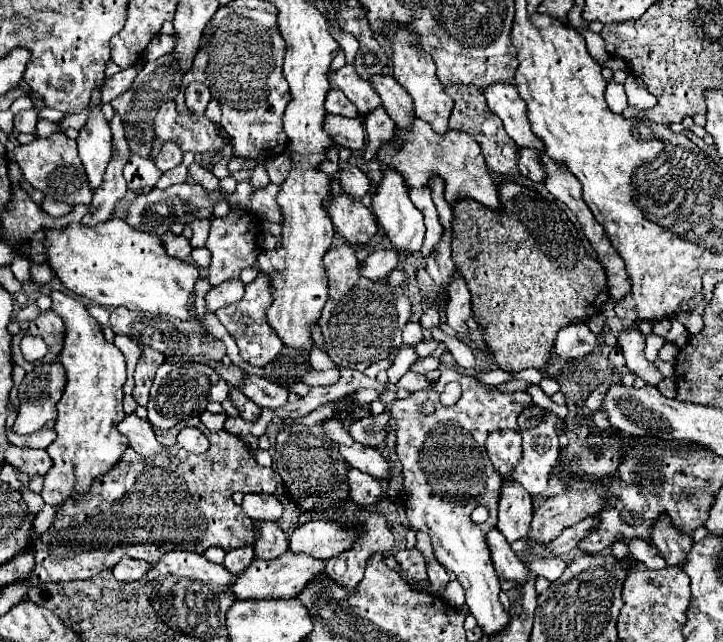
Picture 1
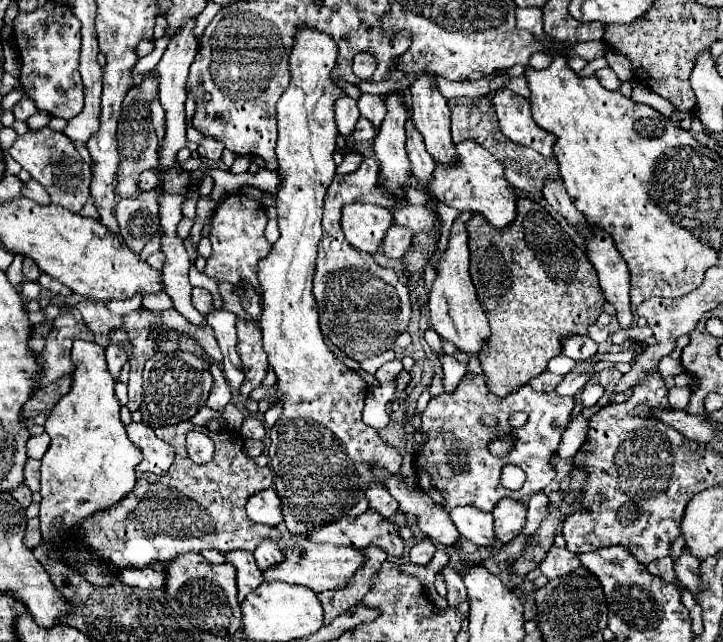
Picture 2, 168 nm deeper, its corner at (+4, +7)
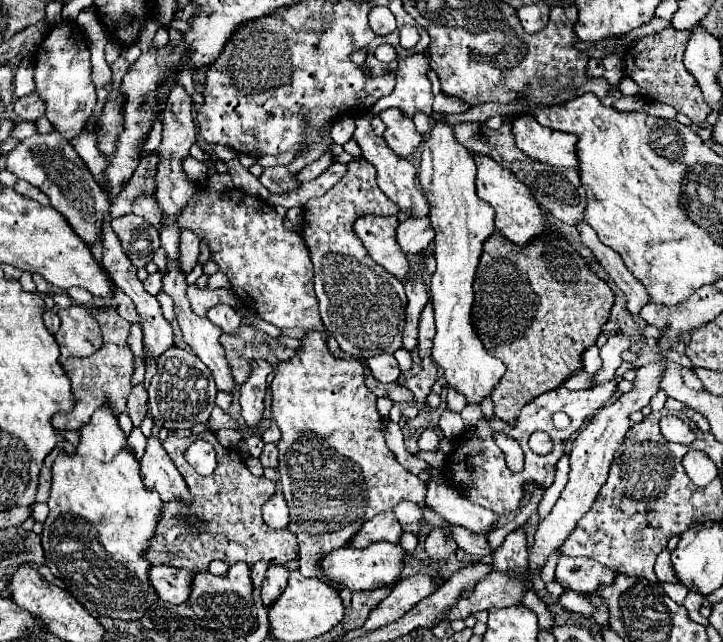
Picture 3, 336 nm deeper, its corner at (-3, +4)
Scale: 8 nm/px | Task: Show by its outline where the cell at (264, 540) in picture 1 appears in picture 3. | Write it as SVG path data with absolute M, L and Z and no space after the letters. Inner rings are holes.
M270 564L268 572L266 572L266 578L262 582L262 600L264 600L266 608L282 594L286 584L288 584L288 570L286 570L286 566Z

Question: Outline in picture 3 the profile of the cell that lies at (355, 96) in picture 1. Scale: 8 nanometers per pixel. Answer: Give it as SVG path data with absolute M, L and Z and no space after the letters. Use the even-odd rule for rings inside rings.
M396 108L384 110L378 116L386 124L386 130L382 134L386 144L402 158L412 154L422 140L420 132L416 132L416 128L414 128L414 122L410 118L404 118L402 112Z

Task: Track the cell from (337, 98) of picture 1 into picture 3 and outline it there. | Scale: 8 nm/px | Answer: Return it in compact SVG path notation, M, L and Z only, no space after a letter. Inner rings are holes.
M364 112L364 114L356 116L354 120L356 120L354 140L356 140L358 146L362 148L362 156L364 156L368 162L374 164L374 168L376 168L376 172L378 172L378 186L382 188L382 192L384 192L388 198L392 198L392 200L398 204L398 208L400 208L402 212L408 212L410 218L424 218L426 212L428 212L428 202L425 196L422 196L422 192L414 186L416 168L414 168L408 160L396 156L396 154L386 146L384 138L382 138L382 136L376 136L376 134L372 132L372 126L370 126L372 114L370 114L370 112Z

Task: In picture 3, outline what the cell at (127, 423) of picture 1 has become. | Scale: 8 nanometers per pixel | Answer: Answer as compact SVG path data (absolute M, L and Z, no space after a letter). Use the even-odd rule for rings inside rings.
M158 436L148 438L148 446L140 464L142 464L144 486L158 490L164 502L174 498L190 502L188 486L180 476L180 472L176 470L170 454L164 450L162 440Z

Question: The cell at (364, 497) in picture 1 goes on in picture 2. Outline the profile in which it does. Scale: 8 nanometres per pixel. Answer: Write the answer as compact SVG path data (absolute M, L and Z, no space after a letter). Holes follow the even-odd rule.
M371 485L367 489L367 499L369 499L369 507L375 509L383 517L393 517L399 511L399 503L395 503L395 499L387 491L387 487Z

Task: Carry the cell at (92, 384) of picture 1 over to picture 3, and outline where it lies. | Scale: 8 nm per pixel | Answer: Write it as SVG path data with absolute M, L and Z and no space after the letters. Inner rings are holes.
M106 402L92 414L90 422L76 430L80 444L74 454L62 452L52 466L52 490L50 490L50 514L42 530L42 546L46 554L46 566L50 572L64 580L68 592L92 614L110 616L118 620L138 620L158 600L154 588L148 582L150 564L142 558L148 540L160 520L162 500L154 490L146 490L140 478L140 462L128 448L128 436L120 430L118 416Z

